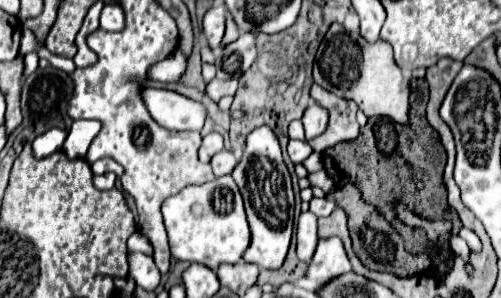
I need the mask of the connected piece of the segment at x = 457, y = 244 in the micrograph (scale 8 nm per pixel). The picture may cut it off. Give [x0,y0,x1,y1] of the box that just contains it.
[451,234,471,272]

